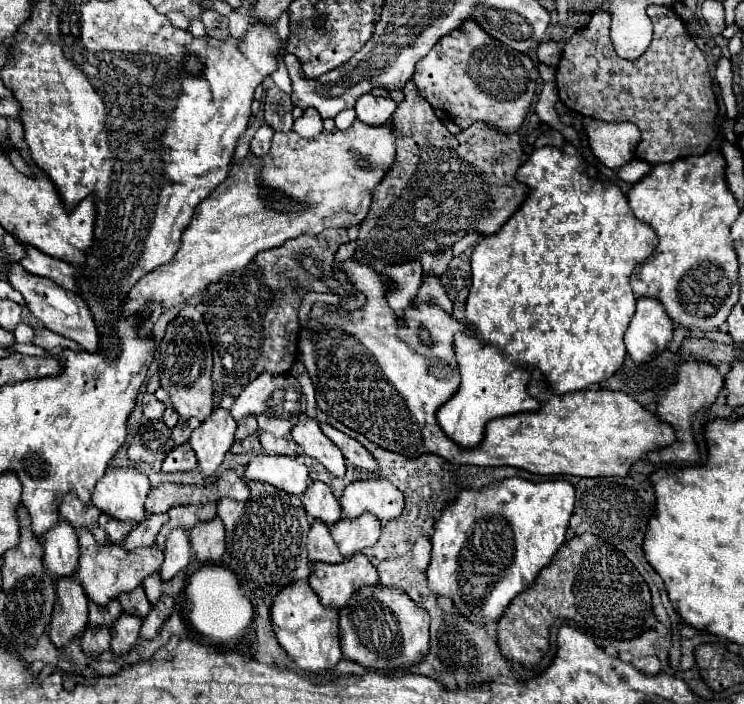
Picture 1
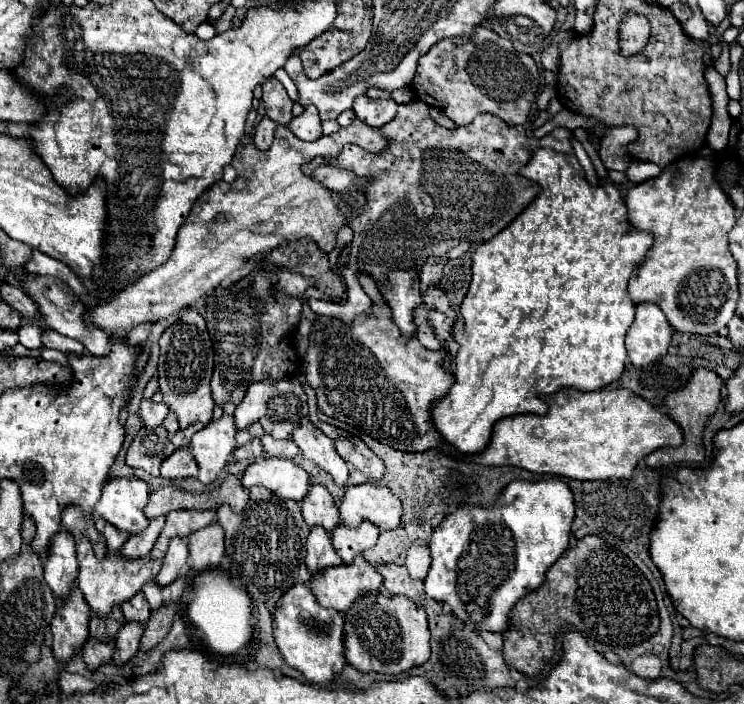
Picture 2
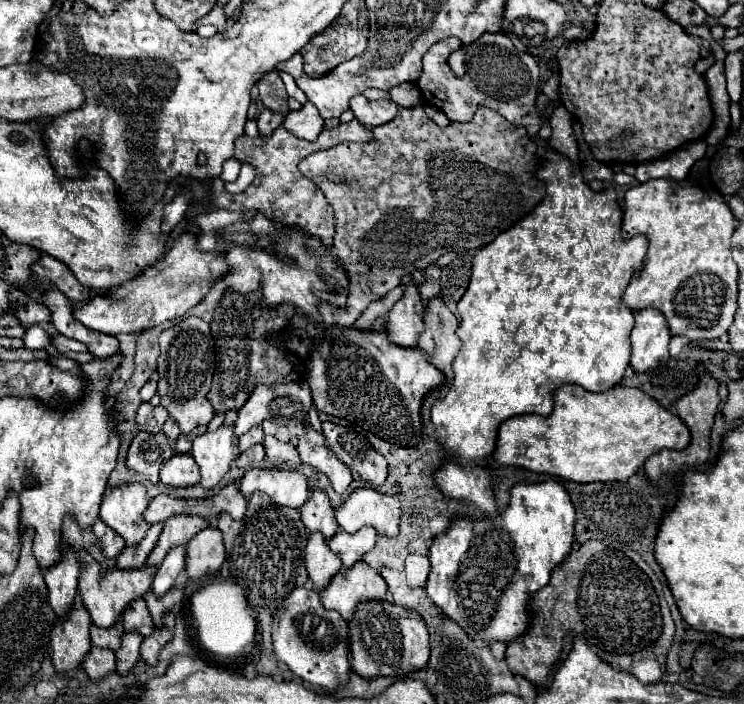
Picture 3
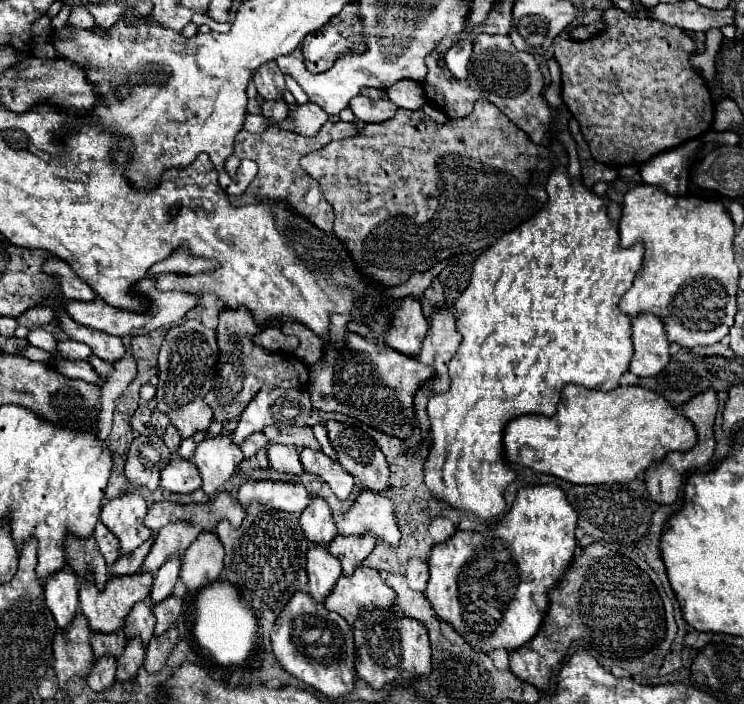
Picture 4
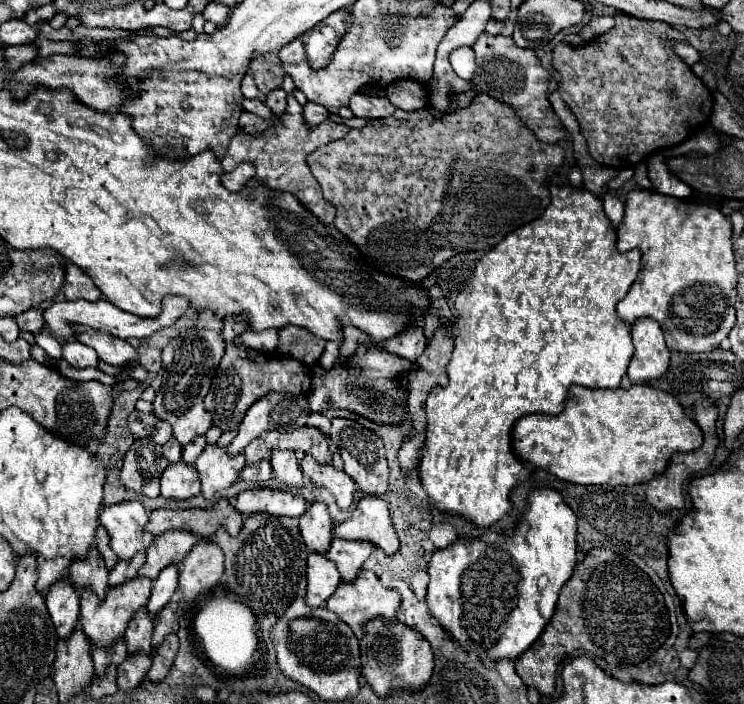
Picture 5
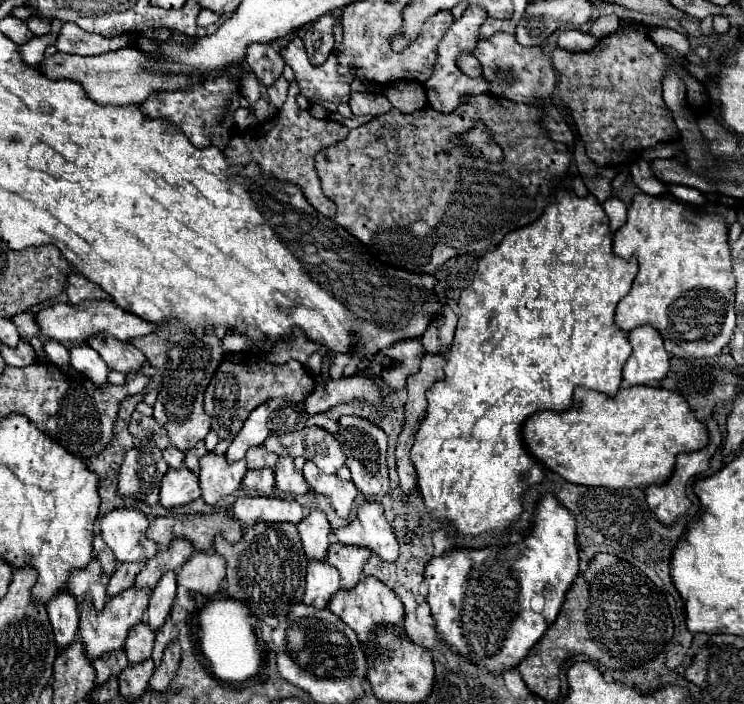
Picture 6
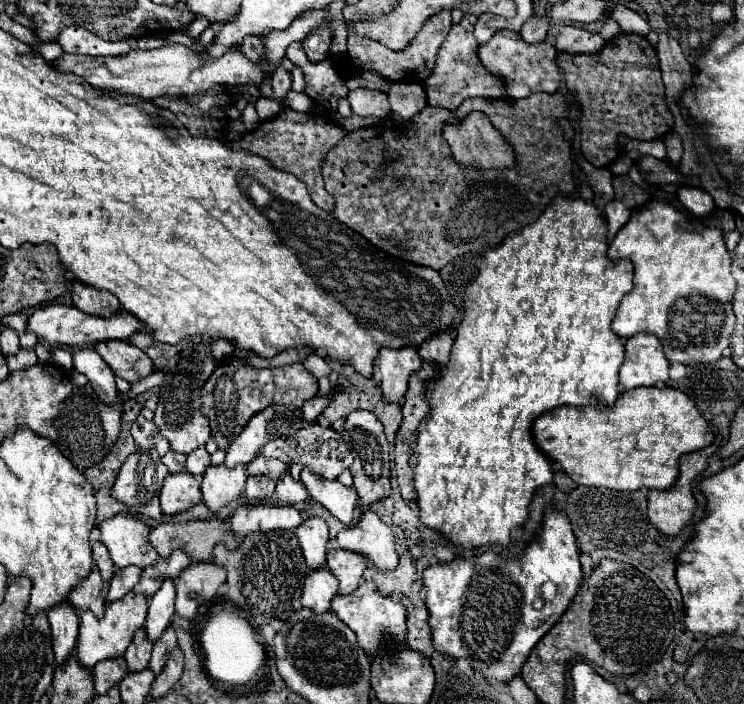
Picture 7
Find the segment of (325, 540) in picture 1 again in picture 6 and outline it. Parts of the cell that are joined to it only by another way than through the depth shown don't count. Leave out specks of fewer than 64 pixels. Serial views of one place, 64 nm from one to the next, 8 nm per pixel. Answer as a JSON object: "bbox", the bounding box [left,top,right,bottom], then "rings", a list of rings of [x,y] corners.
{"bbox":[304,562,340,610],"rings":[[[310,562],[306,572],[306,592],[304,592],[304,604],[314,606],[318,610],[328,606],[328,600],[340,590],[340,576],[338,572],[322,562]]]}

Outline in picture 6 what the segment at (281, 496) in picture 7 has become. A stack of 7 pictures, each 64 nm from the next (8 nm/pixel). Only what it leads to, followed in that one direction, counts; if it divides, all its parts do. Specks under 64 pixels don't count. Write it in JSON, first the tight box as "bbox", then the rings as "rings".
{"bbox":[274,456,310,496],"rings":[[[288,456],[280,458],[274,474],[276,474],[276,490],[280,494],[300,496],[300,494],[308,494],[310,492],[310,488],[304,482],[302,474],[294,470],[294,460],[290,460]]]}

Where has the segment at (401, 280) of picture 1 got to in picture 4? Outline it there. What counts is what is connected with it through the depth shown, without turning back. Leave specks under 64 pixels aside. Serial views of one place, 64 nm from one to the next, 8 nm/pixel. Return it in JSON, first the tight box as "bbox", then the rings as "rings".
{"bbox":[384,296,428,358],"rings":[[[406,296],[394,310],[392,320],[394,322],[390,324],[390,328],[384,336],[384,344],[410,356],[410,358],[416,358],[422,348],[426,330],[428,330],[420,302]]]}

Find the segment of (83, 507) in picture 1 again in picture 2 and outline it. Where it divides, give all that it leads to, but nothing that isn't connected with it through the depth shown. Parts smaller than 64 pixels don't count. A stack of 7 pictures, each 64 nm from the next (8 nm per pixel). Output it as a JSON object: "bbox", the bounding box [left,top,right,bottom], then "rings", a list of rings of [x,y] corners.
{"bbox":[62,506,106,560],"rings":[[[68,506],[62,512],[62,530],[72,534],[76,540],[82,540],[82,536],[86,536],[94,548],[94,554],[102,560],[102,556],[106,556],[106,540],[104,536],[94,528],[94,520],[92,518],[84,518],[78,506]]]}

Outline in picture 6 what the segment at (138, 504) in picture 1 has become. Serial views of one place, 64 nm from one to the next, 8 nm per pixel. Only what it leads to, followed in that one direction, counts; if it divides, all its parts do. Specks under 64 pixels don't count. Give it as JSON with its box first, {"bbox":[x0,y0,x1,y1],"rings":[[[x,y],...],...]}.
{"bbox":[98,508,158,564],"rings":[[[118,508],[98,520],[100,536],[120,564],[144,562],[158,552],[158,546],[146,538],[146,528],[148,518],[134,508]]]}

